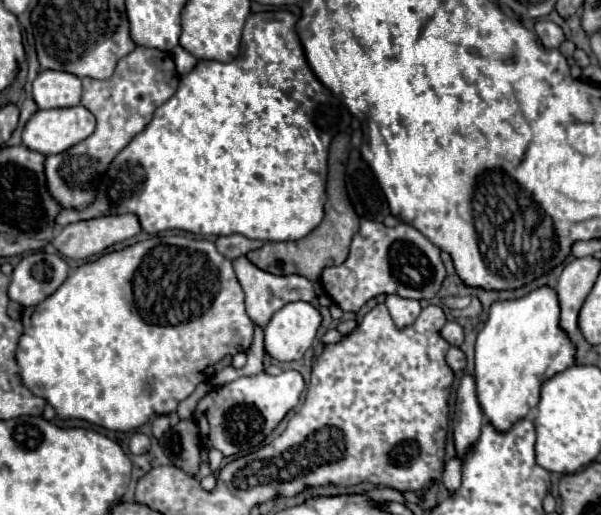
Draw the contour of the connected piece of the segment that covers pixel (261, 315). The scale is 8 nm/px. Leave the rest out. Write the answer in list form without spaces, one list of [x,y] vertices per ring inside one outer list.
[[[235,258],[233,260],[233,268],[235,268],[237,280],[239,280],[239,284],[241,284],[243,292],[245,292],[245,308],[247,308],[247,314],[259,326],[265,326],[269,322],[269,318],[279,308],[283,308],[289,302],[297,302],[297,300],[313,302],[317,298],[315,284],[311,280],[303,278],[303,276],[295,276],[295,274],[293,276],[273,276],[273,274],[263,272],[257,266],[253,266],[247,258]]]

